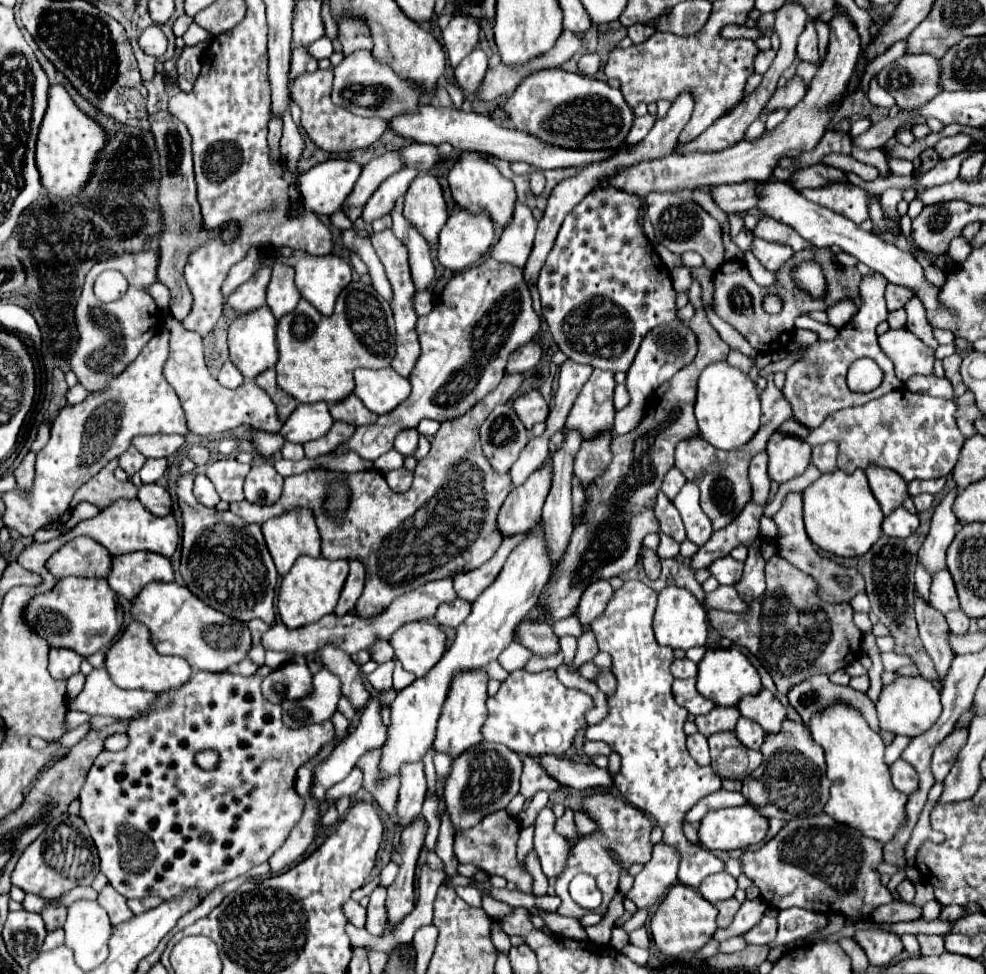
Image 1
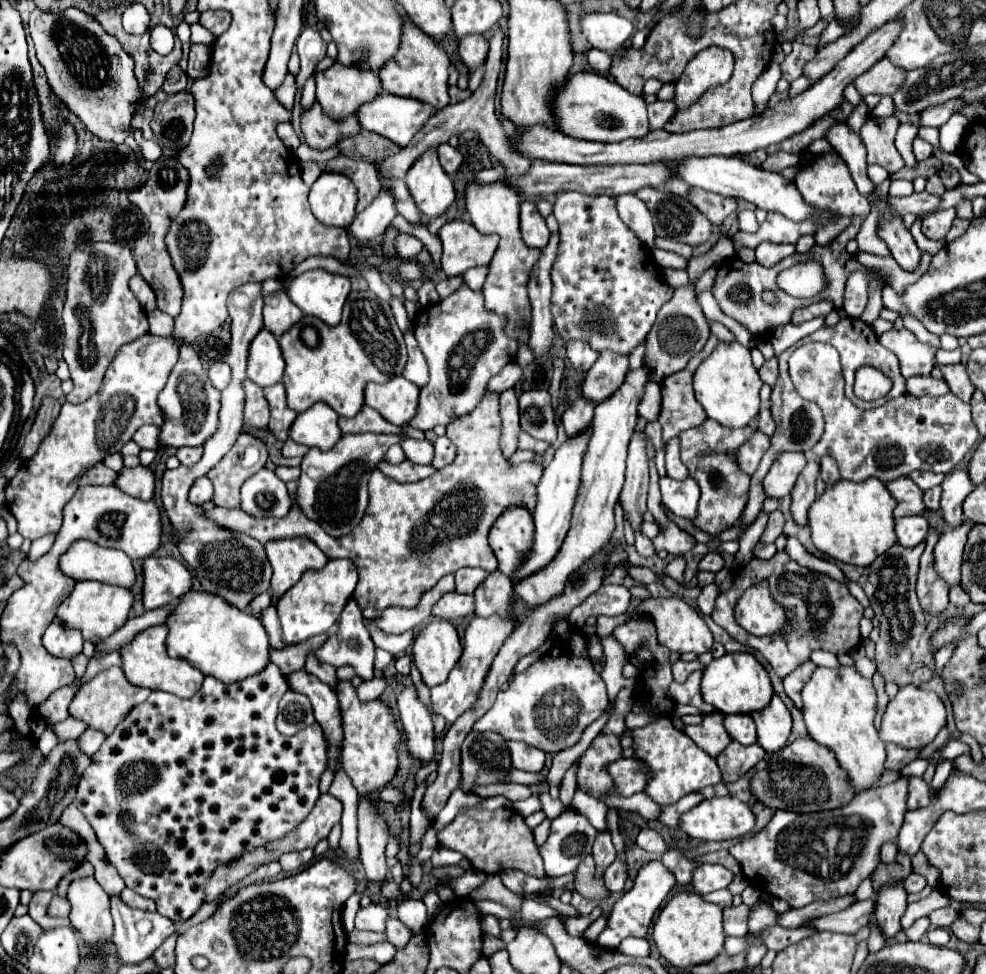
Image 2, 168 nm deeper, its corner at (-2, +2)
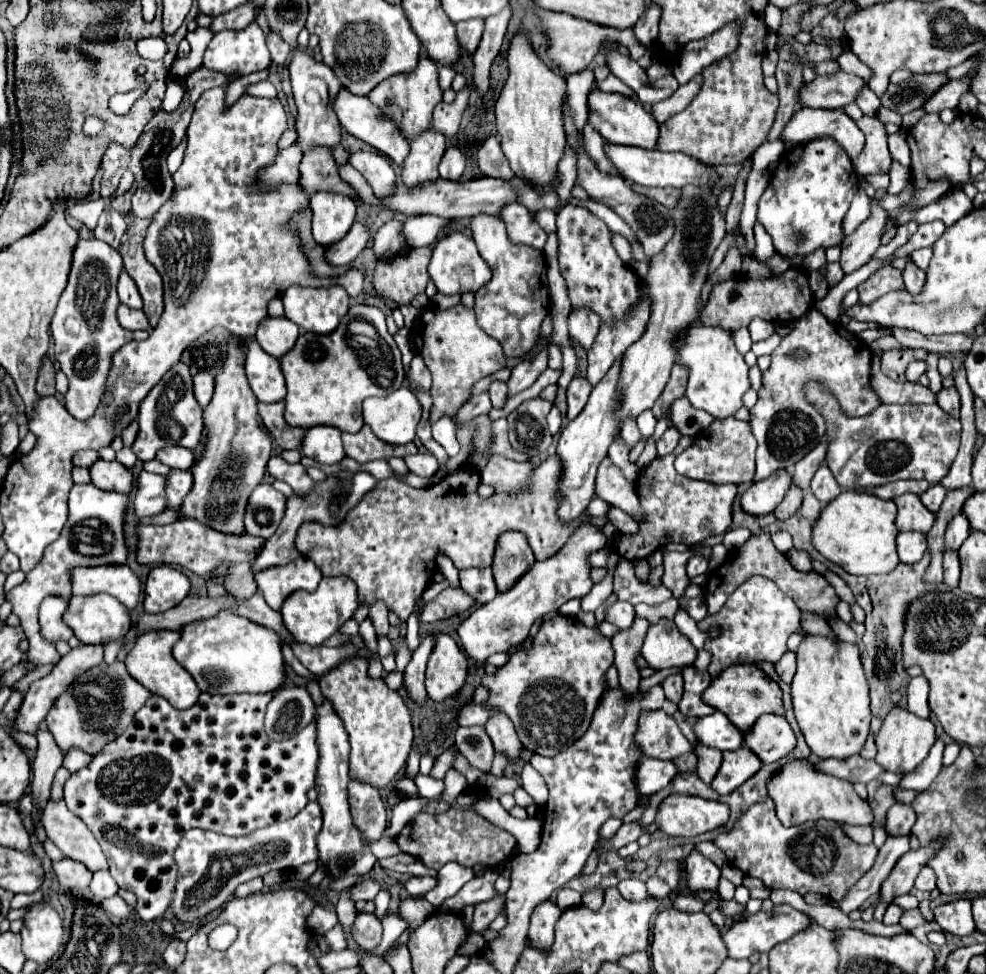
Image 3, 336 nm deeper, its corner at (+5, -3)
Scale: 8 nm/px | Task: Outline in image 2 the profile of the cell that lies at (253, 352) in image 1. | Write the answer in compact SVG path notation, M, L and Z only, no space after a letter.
M261 329L249 345L247 377L259 387L275 385L281 381L283 367L285 363L281 357L277 337L269 329Z

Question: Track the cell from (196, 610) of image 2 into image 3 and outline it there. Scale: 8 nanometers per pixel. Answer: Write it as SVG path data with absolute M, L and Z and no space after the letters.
M236 612L186 624L172 654L206 694L266 694L280 690L286 682L286 662L280 648L280 636Z

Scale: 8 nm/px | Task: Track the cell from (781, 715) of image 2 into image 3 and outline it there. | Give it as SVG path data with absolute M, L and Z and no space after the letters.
M774 714L762 716L752 732L744 736L744 742L764 764L772 764L796 748L796 736L788 720Z

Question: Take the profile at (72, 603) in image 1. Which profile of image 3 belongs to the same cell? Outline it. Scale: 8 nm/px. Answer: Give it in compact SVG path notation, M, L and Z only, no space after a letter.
M98 594L94 598L72 596L70 606L66 610L66 624L74 630L76 638L82 644L106 644L106 642L118 640L118 638L122 638L122 632L126 636L126 632L132 626L130 612L126 610L126 606L122 606L122 602L118 602L110 594Z

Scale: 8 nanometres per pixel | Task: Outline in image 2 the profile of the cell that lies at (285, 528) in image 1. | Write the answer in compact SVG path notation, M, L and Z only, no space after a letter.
M307 537L273 539L265 543L265 551L273 567L271 595L275 599L293 587L303 571L321 569L327 563L325 553Z

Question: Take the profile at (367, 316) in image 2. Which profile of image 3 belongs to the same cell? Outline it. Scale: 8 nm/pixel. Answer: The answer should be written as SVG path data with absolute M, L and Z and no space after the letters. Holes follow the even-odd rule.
M356 304L348 310L346 318L342 318L338 330L334 334L328 334L326 338L318 338L316 334L300 334L294 350L290 354L282 356L282 372L286 376L286 422L290 426L300 426L300 428L314 428L314 426L334 426L342 432L356 434L364 420L362 420L362 402L370 396L388 396L390 392L398 390L404 382L404 366L400 360L400 350L394 342L394 338L388 334L386 328L386 318L382 310L376 306L364 306ZM350 324L362 324L362 332L366 334L356 334Z

